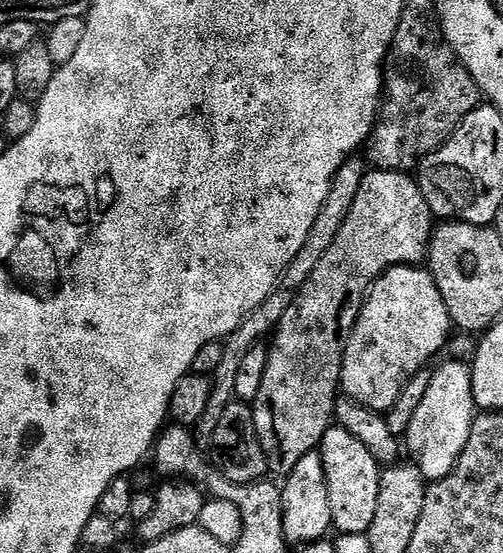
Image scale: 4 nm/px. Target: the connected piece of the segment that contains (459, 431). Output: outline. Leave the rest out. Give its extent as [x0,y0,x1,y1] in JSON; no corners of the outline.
[404,360,476,483]

